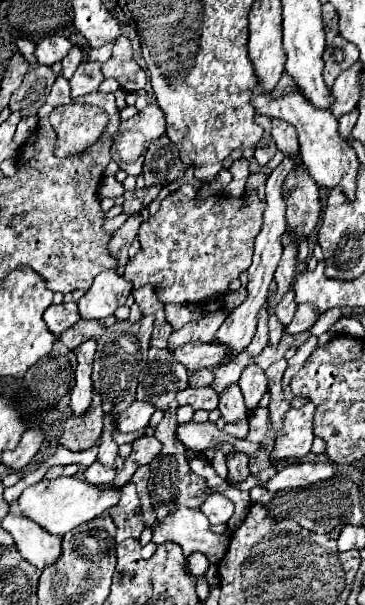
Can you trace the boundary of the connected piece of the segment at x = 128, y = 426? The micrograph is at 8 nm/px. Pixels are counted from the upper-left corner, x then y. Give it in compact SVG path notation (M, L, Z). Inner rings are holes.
M135 400L127 412L123 412L121 416L115 418L115 426L119 432L137 432L137 430L143 430L147 424L149 424L149 418L151 414L155 412L155 406L151 404L145 404L141 400Z

